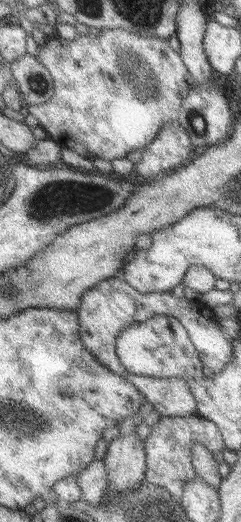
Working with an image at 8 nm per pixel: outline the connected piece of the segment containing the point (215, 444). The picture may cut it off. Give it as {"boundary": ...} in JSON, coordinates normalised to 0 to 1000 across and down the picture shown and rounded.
{"boundary":[[[817,795],[780,799],[660,799],[660,807],[622,816],[618,830],[589,843],[598,868],[598,920],[635,931],[676,935],[710,958],[739,962],[759,927],[805,912],[788,889],[788,860],[801,851],[834,851],[876,872],[929,862],[909,822],[884,808]]]}

